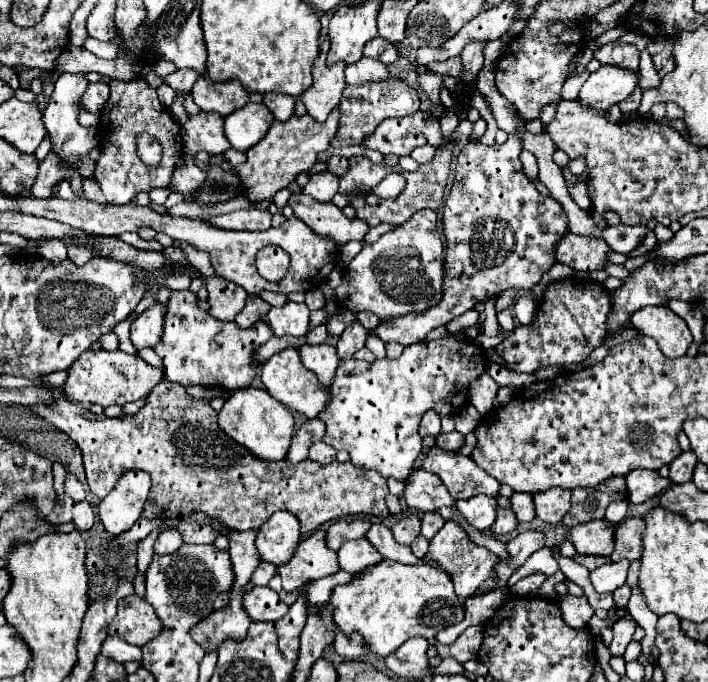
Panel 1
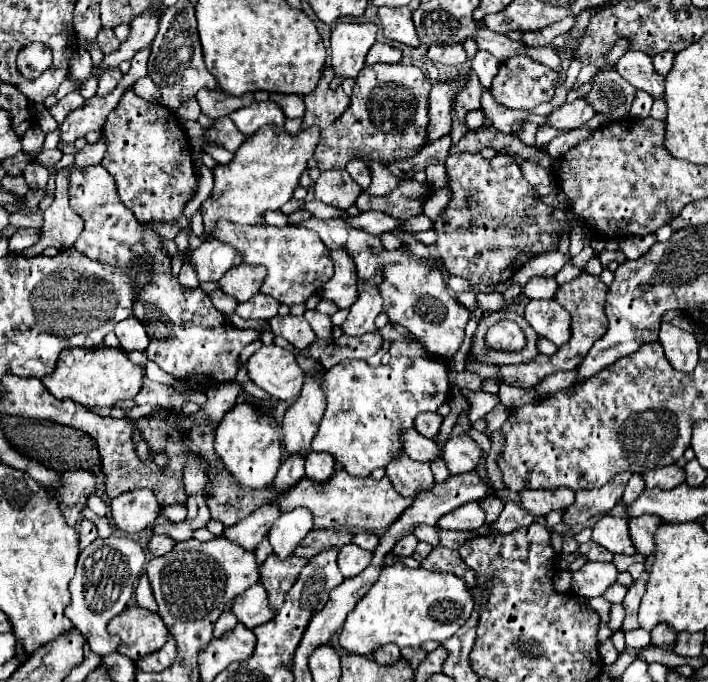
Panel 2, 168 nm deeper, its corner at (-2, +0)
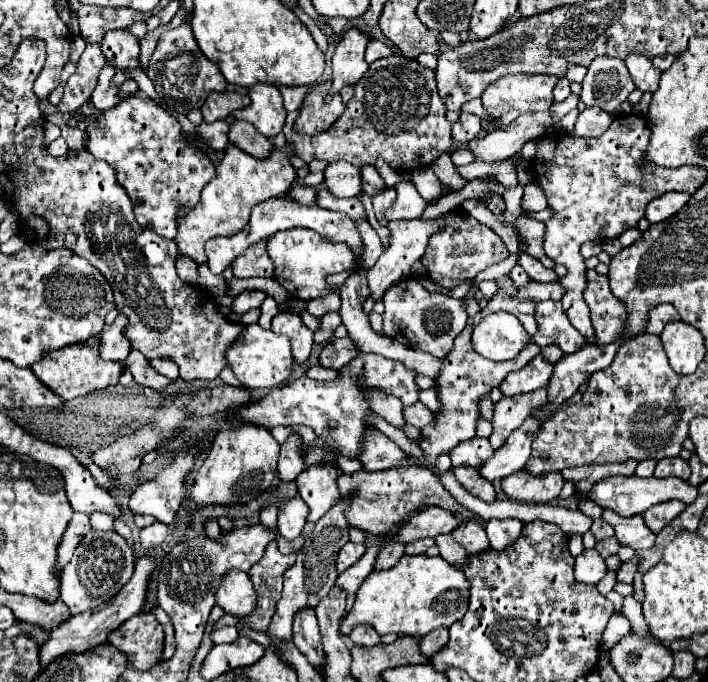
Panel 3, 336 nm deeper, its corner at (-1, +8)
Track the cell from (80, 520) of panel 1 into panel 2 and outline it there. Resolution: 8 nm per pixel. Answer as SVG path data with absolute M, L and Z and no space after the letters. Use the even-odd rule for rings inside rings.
M82 520L80 522L80 550L84 550L90 542L94 542L98 538L98 532L96 532L96 524L90 522L90 520Z

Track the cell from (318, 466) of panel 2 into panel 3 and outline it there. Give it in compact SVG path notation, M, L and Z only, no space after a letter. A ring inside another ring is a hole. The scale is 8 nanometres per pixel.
M313 464L303 470L297 478L299 496L309 506L309 520L317 522L335 502L339 500L337 490L337 466L335 464Z

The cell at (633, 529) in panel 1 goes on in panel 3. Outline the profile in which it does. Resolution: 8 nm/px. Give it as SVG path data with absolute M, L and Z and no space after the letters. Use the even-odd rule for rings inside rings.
M671 500L671 502L663 502L659 506L653 506L651 510L643 512L643 520L647 524L647 528L653 530L653 534L659 534L659 530L663 530L677 514L681 514L685 510L685 504L679 500Z

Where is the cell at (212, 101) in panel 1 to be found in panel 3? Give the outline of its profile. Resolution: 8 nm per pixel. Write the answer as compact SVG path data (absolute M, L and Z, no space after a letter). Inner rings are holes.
M225 90L225 92L211 92L207 94L207 102L203 104L203 120L205 122L215 122L223 120L227 114L231 114L237 108L245 108L249 102L249 96L243 96L235 90Z

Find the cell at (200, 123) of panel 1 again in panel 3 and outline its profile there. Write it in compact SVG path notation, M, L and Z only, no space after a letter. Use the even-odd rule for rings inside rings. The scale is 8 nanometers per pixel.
M235 120L229 128L229 140L255 158L265 158L271 152L271 140L259 134L249 122Z

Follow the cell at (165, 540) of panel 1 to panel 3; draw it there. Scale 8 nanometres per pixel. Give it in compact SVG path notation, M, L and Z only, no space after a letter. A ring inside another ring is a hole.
M155 522L155 524L151 524L151 526L147 526L147 528L141 530L141 546L147 548L147 550L149 548L157 548L157 546L161 546L165 542L167 534L169 534L167 524Z

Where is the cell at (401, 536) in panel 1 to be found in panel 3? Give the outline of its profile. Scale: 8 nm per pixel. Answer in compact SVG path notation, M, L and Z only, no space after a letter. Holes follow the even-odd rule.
M389 542L387 546L383 546L383 550L379 552L377 556L377 562L375 562L375 570L385 570L385 568L393 568L399 558L403 556L405 552L405 546L399 546L399 542Z

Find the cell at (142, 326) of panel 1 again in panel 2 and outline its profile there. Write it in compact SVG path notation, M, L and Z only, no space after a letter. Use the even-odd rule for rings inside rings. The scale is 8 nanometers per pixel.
M126 318L122 322L116 324L114 334L120 340L120 350L130 354L130 352L144 352L148 346L148 336L144 326L140 326L140 322L136 322L136 318Z

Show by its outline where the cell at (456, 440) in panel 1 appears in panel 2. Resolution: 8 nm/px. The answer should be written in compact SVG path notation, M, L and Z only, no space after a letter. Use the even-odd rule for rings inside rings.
M456 436L446 442L442 458L448 466L448 472L454 476L454 474L462 474L462 472L472 472L478 466L482 454L484 454L484 450L472 438Z

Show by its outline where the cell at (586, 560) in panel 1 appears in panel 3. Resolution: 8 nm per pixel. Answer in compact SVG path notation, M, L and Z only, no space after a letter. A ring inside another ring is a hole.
M601 518L593 522L593 526L591 526L591 532L593 532L593 536L595 536L595 540L597 540L597 542L613 536L613 528L611 528L607 522L603 522Z

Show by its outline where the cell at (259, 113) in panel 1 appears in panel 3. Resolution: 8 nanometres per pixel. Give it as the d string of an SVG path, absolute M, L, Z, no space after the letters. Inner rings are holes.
M255 84L249 88L251 104L243 110L235 110L235 118L251 122L263 136L273 138L281 132L285 124L285 108L283 98L277 86L273 84Z

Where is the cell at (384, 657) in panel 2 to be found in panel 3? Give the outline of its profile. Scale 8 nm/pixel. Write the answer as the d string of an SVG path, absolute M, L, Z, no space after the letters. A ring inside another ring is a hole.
M357 626L357 628L349 634L349 638L351 638L353 644L357 644L357 646L367 646L367 648L381 644L381 636L379 636L371 626Z

